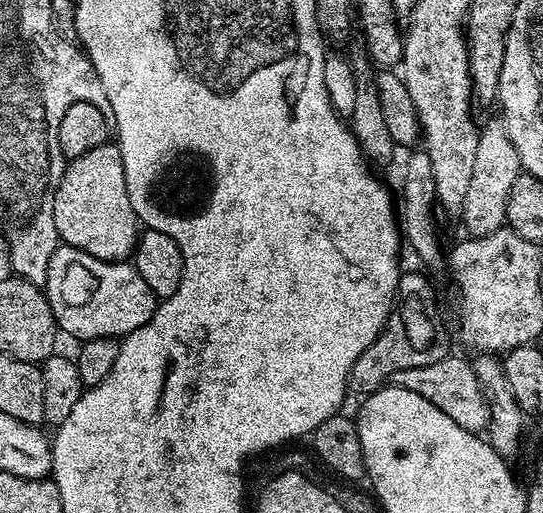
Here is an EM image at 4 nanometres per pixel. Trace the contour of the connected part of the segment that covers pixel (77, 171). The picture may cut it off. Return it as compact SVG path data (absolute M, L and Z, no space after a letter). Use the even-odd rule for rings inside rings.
M116 143L100 144L87 154L72 157L65 165L53 203L58 241L70 244L91 258L125 262L137 247L139 221L131 206L123 170L123 154Z

